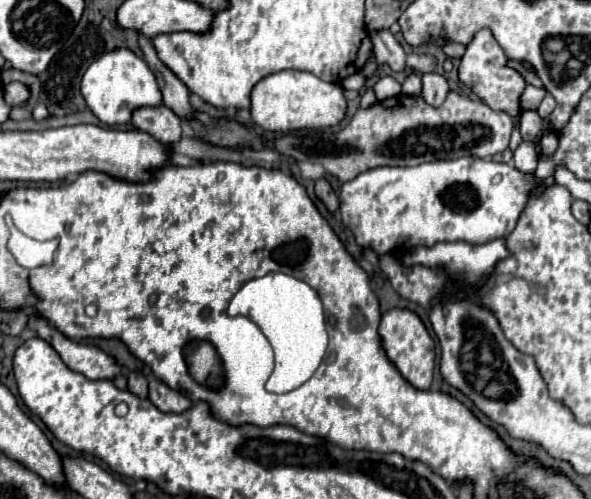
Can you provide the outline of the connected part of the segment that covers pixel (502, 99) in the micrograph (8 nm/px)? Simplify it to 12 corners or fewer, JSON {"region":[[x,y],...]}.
{"region":[[490,30],[466,46],[458,78],[488,108],[506,112],[520,134],[526,80]]}

